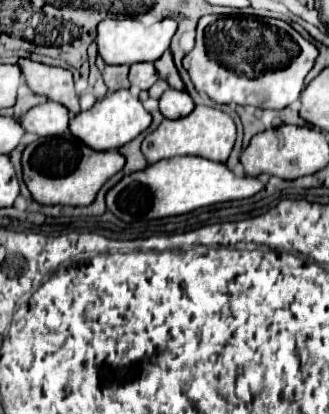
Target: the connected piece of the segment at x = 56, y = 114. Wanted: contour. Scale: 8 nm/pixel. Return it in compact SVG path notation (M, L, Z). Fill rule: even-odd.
M47 101L27 111L19 121L27 133L35 133L39 137L55 137L69 129L69 119L69 111L63 105Z

